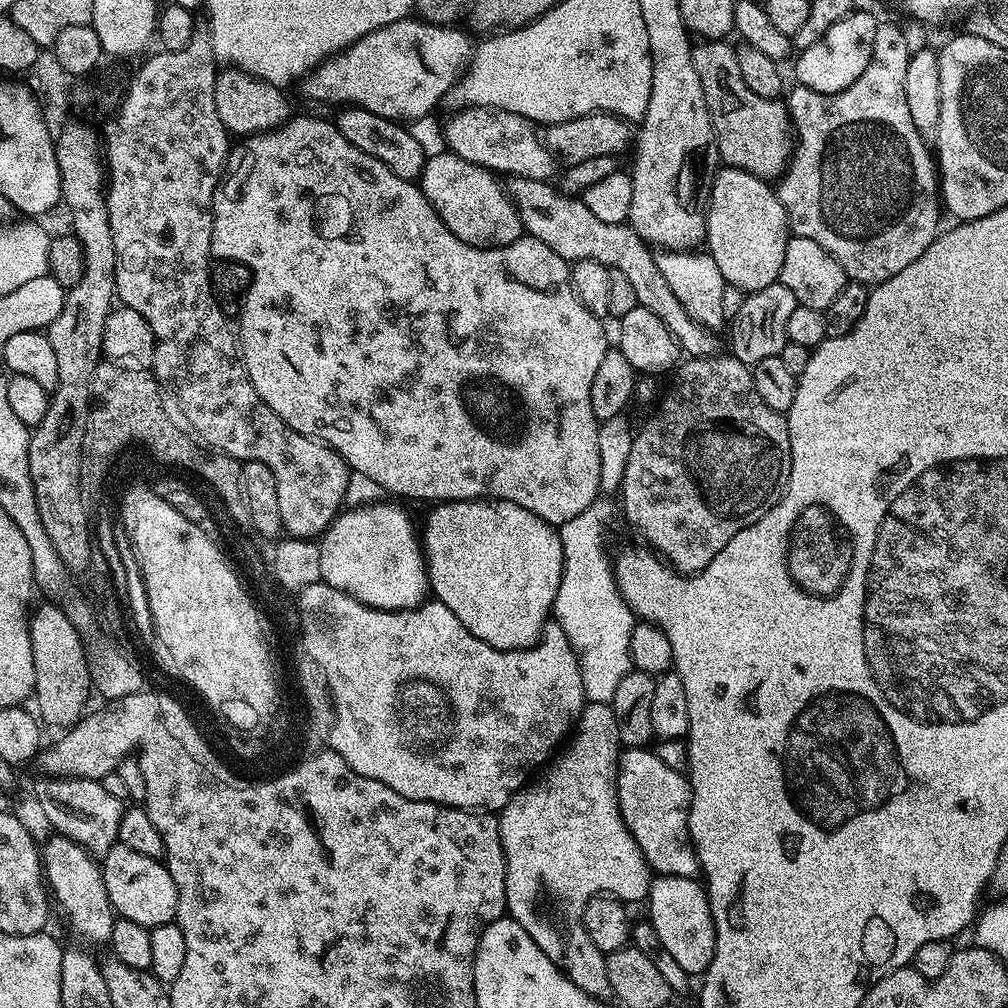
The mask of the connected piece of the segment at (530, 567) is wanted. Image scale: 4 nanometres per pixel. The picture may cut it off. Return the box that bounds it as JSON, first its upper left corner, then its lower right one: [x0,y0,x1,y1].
[422,498,564,652]

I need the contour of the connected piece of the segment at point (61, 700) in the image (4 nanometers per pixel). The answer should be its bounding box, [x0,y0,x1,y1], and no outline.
[28,608,94,730]

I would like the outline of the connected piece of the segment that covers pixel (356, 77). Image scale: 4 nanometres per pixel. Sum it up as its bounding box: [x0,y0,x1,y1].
[303,18,470,122]

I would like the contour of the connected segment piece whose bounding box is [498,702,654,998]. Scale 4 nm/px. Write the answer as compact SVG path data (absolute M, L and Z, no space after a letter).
M585 703L584 711L581 712L579 720L576 721L570 739L559 749L555 759L553 759L535 779L525 784L520 791L514 793L507 806L501 808L498 813L498 819L500 821L500 845L504 851L504 865L506 866L507 915L511 917L511 919L517 920L522 926L522 930L526 930L526 934L530 934L530 938L534 938L534 942L538 942L542 954L546 954L546 958L550 958L550 962L554 962L557 970L562 972L566 978L570 978L570 982L574 982L574 986L578 986L583 992L587 993L588 996L597 998L607 997L610 989L608 979L606 978L605 953L600 952L598 946L594 946L594 942L590 942L590 934L586 934L586 930L584 929L584 911L586 910L586 906L595 896L601 894L615 896L616 899L621 902L629 902L628 900L647 901L648 891L654 879L654 873L652 869L649 868L646 858L638 846L638 842L634 842L634 838L630 834L630 830L626 826L626 822L622 818L620 807L618 806L616 765L620 762L621 751L622 745L618 738L618 722L612 713L611 703Z

